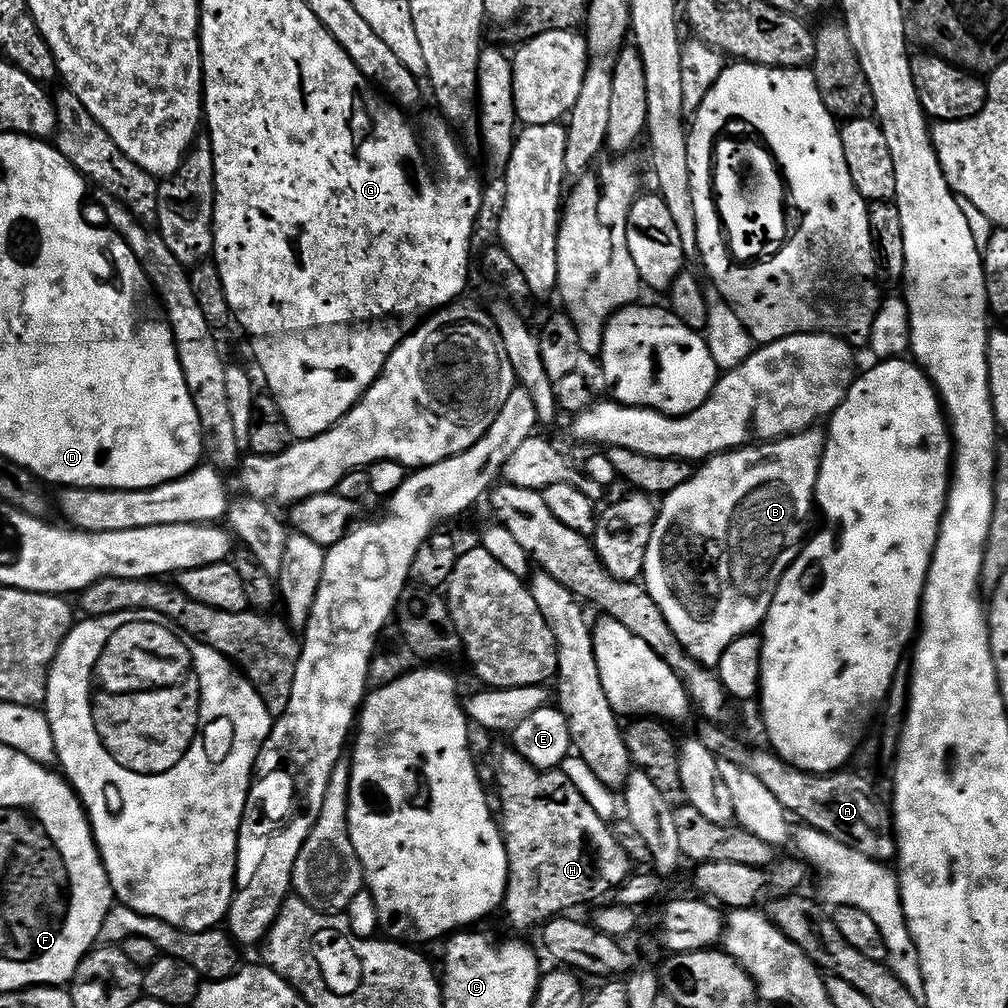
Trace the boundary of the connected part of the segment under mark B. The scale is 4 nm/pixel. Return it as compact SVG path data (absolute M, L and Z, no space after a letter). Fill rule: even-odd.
M820 430L799 432L793 436L785 436L782 440L769 440L757 442L751 446L736 449L735 452L722 452L719 456L709 456L693 471L692 477L678 490L663 497L659 501L654 530L650 534L650 546L646 550L646 562L644 563L644 575L642 583L648 589L650 598L658 602L658 610L662 610L662 618L674 630L681 646L687 650L688 656L697 661L703 668L719 669L720 656L738 638L755 633L763 625L768 616L770 606L774 602L774 594L780 585L780 579L786 574L786 570L800 557L800 549L805 543L804 527L808 524L808 515L816 504L816 483L824 457L825 433Z

